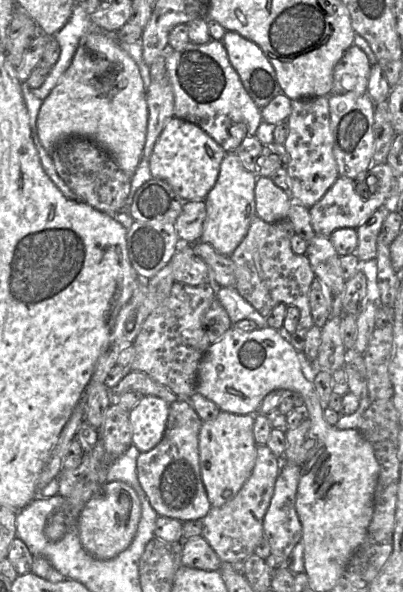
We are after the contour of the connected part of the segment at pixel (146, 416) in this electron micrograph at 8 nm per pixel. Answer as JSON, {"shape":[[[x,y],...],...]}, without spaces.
{"shape":[[[143,396],[129,411],[132,444],[142,452],[152,450],[162,440],[169,416],[169,404],[155,396]]]}

